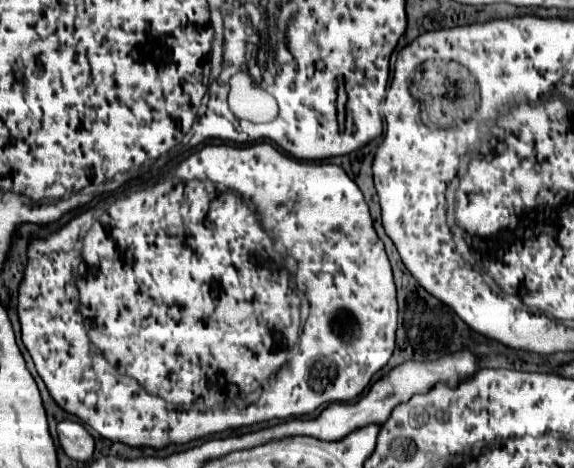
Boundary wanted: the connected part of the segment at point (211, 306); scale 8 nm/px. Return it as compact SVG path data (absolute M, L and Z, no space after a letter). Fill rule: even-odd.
M262 141L262 143L252 143L252 145L242 145L242 146L240 146L240 145L236 145L236 144L231 144L231 143L228 143L228 144L225 144L225 143L222 143L222 144L220 144L220 145L218 145L218 144L212 144L212 143L207 143L207 144L205 144L205 145L204 145L204 147L202 147L202 149L200 149L200 151L196 151L196 153L192 153L192 155L190 155L190 159L186 159L186 161L182 161L182 163L178 163L178 165L176 165L176 167L174 167L174 169L176 169L176 175L172 175L172 177L166 177L166 179L164 179L164 181L160 181L160 183L156 183L156 185L152 185L152 187L144 187L144 189L140 189L140 191L136 191L136 193L130 193L130 195L128 195L128 197L124 197L124 199L116 199L116 201L114 201L114 203L110 203L110 205L108 205L108 207L106 207L106 209L104 209L104 211L102 211L102 213L100 213L100 215L98 215L98 217L96 217L96 219L94 219L94 209L88 209L88 211L84 211L84 213L80 213L80 215L76 215L76 217L74 217L74 219L70 219L70 221L68 221L68 223L66 223L66 225L64 225L64 227L62 227L62 229L58 229L58 231L56 231L56 233L52 233L52 235L48 235L48 237L34 237L34 239L30 239L30 241L28 241L28 263L26 263L26 269L24 269L24 277L22 277L22 281L20 281L20 287L18 287L18 319L20 319L20 327L22 327L22 343L24 343L24 347L26 347L26 349L28 349L28 353L30 353L30 357L32 357L32 361L34 361L34 365L36 365L36 371L38 371L38 375L40 375L40 377L42 377L42 381L44 381L44 383L46 383L46 387L48 387L48 391L50 391L50 395L52 395L52 399L54 399L54 401L56 401L56 403L58 403L58 405L60 405L60 407L62 407L62 409L64 409L64 411L68 411L68 413L72 413L72 415L76 415L76 417L78 417L78 419L82 419L82 423L86 423L86 425L90 425L90 427L92 427L92 429L94 429L94 431L96 431L96 433L100 433L100 435L102 435L102 437L104 437L104 439L110 439L110 441L114 441L114 443L124 443L124 445L128 445L128 447L150 447L150 449L156 449L156 451L158 451L158 449L164 449L164 447L168 447L168 445L184 445L184 443L190 443L190 441L194 441L194 439L202 439L202 437L206 437L206 435L212 435L212 433L222 433L222 431L232 431L232 429L240 429L240 427L248 427L248 425L254 425L254 423L262 423L262 421L270 421L270 419L288 419L288 417L300 417L300 415L310 415L310 413L314 413L314 411L316 411L316 409L318 409L318 407L324 407L324 405L332 405L332 403L346 403L346 401L352 401L352 399L354 399L354 397L358 397L358 395L360 395L360 393L362 393L362 391L364 391L364 389L366 389L366 385L368 385L368 383L370 383L370 379L372 379L372 377L374 377L374 375L376 375L376 373L378 373L378 371L380 371L380 369L382 369L382 367L384 367L384 365L386 365L386 363L388 363L388 361L390 361L390 357L392 357L392 351L394 351L394 339L396 339L396 321L398 321L398 303L396 303L396 287L394 287L394 277L392 277L392 269L390 269L390 261L388 261L388 255L386 255L386 251L384 251L384 243L382 243L382 241L380 241L380 239L378 239L378 235L376 235L376 231L374 231L374 227L372 227L372 219L370 219L370 213L368 213L368 205L366 205L366 203L364 203L364 197L362 197L362 193L360 193L360 189L358 189L358 185L356 185L356 183L354 183L354 181L352 181L352 179L350 179L350 177L348 177L348 175L346 175L346 173L344 173L344 169L342 169L342 167L338 167L338 165L332 165L332 163L304 163L304 161L296 161L296 159L290 159L290 157L288 157L288 155L286 155L286 153L282 153L282 151L278 151L278 149L276 149L276 147L274 147L274 145L270 145L270 143L266 143L266 141ZM84 221L86 221L86 223L88 223L88 221L90 221L90 225L92 225L92 227L90 227L90 231L88 231L88 233L86 233L86 235L84 235L84 237L82 237L82 251L80 251L80 257L82 257L82 259L80 259L80 257L76 257L76 249L80 249L80 245L76 245L76 237L80 237L80 229L84 229ZM266 229L268 229L268 231L272 231L272 233L274 233L274 235L276 235L276 237L278 237L278 239L280 239L280 243L282 243L282 245L284 245L284 247L286 247L286 249L284 249L284 247L276 247L276 245L274 245L274 237L272 237L272 235L270 235L270 233L268 233L268 231L266 231ZM288 251L290 251L290 255L292 255L292 257L294 257L294 259L296 259L296 261L298 261L298 279L296 279L296 263L294 263L294 259L292 259L292 257L288 257L288 255L286 255L286 253L288 253ZM72 269L76 269L76 285L72 285ZM296 285L298 285L298 289L300 289L300 293L302 293L302 295L304 295L304 297L306 297L306 298L307 298L307 300L308 300L308 303L310 303L310 315L308 315L308 319L306 319L306 325L304 325L304 327L302 327L302 333L300 333L300 323L302 323L302 319L300 319L300 317L296 317L296 305L300 305L300 295L298 295L298 289L296 289ZM296 345L298 345L298 351L296 351L296 355L294 355L294 353L292 353L292 349L294 349L294 347L296 347ZM216 369L246 369L246 373L256 373L256 369L260 369L260 373L256 373L256 377L248 377L248 381L240 381L240 385L236 385L236 387L238 387L238 389L240 389L240 399L244 399L244 395L250 395L250 393L254 393L254 391L258 391L258 389L262 389L262 391L260 391L260 399L258 399L258 401L256 401L256 403L254 403L254 405L250 405L250 403L246 403L246 407L244 407L244 409L242 409L242 411L240 411L240 407L238 407L238 405L228 405L228 403L224 403L224 397L218 397L218 399L216 399L216 401L214 401L214 403L216 403L216 405L212 405L212 407L210 407L210 409L204 409L204 411L194 411L194 409L200 409L200 407L202 407L202 405L206 405L206 401L204 401L204 397L206 397L206 399L208 399L208 397L212 397L212 393L216 393L216 377L220 377L220 373L216 373Z

